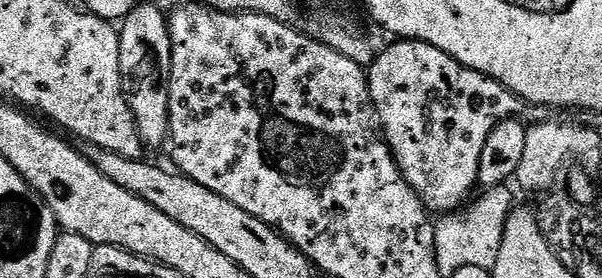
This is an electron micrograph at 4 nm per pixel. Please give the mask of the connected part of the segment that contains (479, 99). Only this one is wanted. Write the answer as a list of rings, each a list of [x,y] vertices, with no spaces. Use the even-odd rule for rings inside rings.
[[[396,40],[393,43],[381,54],[377,53],[366,70],[372,107],[376,109],[378,125],[410,188],[414,188],[429,212],[436,216],[447,216],[465,205],[464,190],[477,187],[482,148],[486,148],[490,132],[498,123],[520,116],[516,114],[526,109],[526,103],[517,94],[511,94],[500,82],[471,70],[457,58],[430,44],[415,40]]]

